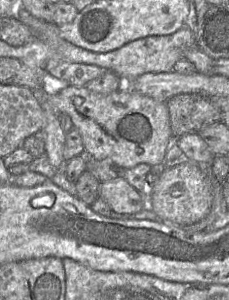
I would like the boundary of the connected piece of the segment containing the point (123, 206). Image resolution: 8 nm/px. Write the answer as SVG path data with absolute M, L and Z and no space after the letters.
M124 178L101 182L99 197L117 213L133 214L145 208L142 194Z

